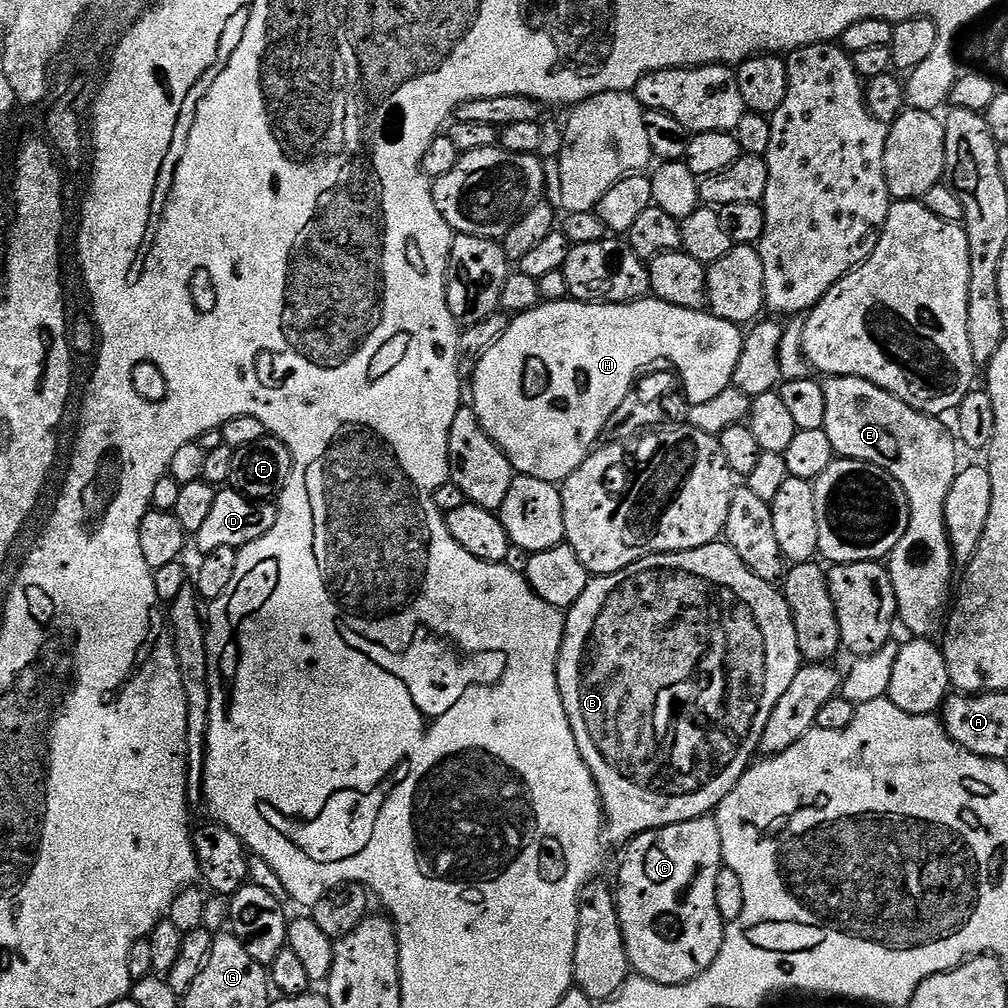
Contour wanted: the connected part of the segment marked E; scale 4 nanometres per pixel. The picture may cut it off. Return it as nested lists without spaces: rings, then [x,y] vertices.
[[[834,376],[824,384],[826,394],[826,422],[823,429],[830,438],[832,451],[837,457],[845,460],[861,460],[870,462],[882,470],[886,470],[906,490],[906,498],[910,502],[910,526],[906,526],[906,534],[902,534],[902,542],[894,546],[891,556],[887,557],[886,567],[894,582],[894,598],[896,599],[896,614],[901,625],[912,631],[916,638],[928,638],[936,627],[941,627],[945,615],[944,603],[948,600],[948,591],[953,591],[952,539],[948,537],[946,526],[946,502],[956,481],[957,441],[953,433],[940,425],[941,421],[934,416],[925,416],[916,412],[909,404],[903,404],[896,396],[886,390],[874,386],[868,380],[857,376]]]

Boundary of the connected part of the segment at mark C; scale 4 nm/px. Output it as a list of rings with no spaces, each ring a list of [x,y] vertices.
[[[711,815],[699,816],[686,822],[671,824],[665,828],[655,828],[649,832],[644,832],[641,836],[636,836],[627,845],[628,853],[624,856],[624,861],[620,864],[620,877],[614,880],[614,891],[616,893],[616,912],[620,916],[622,926],[622,938],[626,946],[628,963],[631,971],[637,977],[644,977],[650,982],[658,984],[684,984],[692,979],[698,978],[703,972],[712,965],[714,958],[718,958],[718,950],[722,950],[724,941],[724,930],[726,921],[722,914],[718,914],[718,902],[714,898],[714,882],[718,882],[718,874],[724,862],[722,854],[722,834],[718,830],[715,819]]]

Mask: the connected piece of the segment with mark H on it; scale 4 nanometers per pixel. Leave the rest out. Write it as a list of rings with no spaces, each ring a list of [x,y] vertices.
[[[571,298],[549,304],[540,302],[527,312],[513,315],[506,334],[502,334],[502,338],[498,338],[498,342],[494,342],[494,346],[490,346],[490,350],[483,352],[475,361],[476,369],[472,372],[470,407],[482,422],[486,434],[490,434],[493,442],[506,454],[506,458],[512,464],[513,473],[530,478],[542,478],[542,482],[559,485],[567,476],[574,474],[574,470],[578,470],[578,466],[582,466],[582,462],[588,457],[589,452],[597,447],[598,441],[603,437],[606,422],[610,422],[610,414],[614,414],[614,410],[618,410],[618,406],[622,406],[622,402],[632,391],[641,373],[659,365],[656,364],[659,360],[669,360],[673,364],[669,365],[679,375],[689,405],[714,402],[714,398],[718,398],[718,394],[722,394],[726,389],[732,387],[734,366],[738,366],[738,358],[742,358],[744,338],[745,333],[742,331],[741,325],[718,318],[712,315],[711,311],[686,310],[682,306],[670,306],[670,302],[662,302],[655,298],[632,300],[629,304],[585,302]]]

